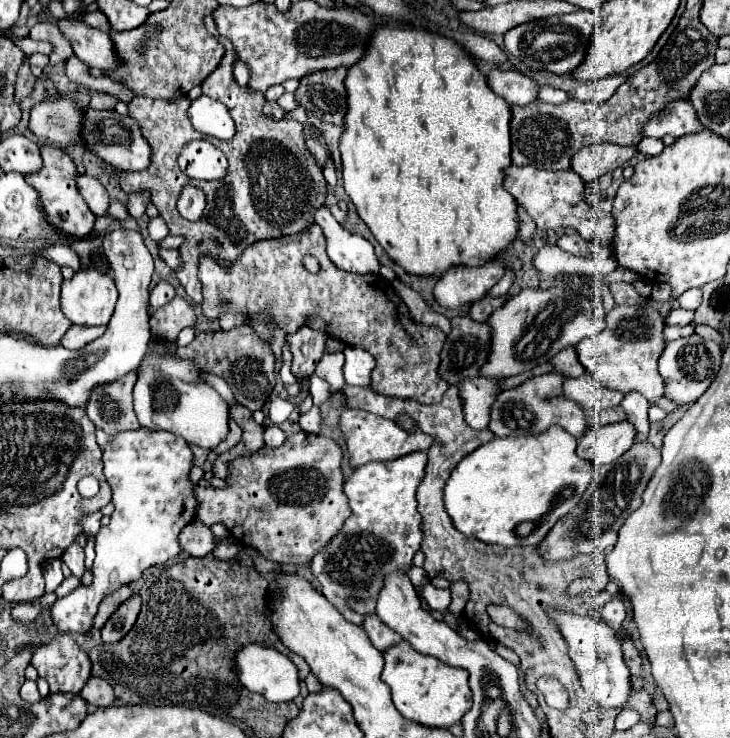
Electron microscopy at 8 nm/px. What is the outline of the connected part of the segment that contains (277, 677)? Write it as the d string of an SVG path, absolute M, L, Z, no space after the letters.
M257 643L243 645L235 653L233 667L235 667L235 675L237 675L239 683L243 687L247 687L249 691L263 695L267 701L273 701L273 703L293 701L299 695L297 667L291 663L291 659L287 659L285 655L281 655L279 651L275 651L271 647L263 647L263 645L257 645Z

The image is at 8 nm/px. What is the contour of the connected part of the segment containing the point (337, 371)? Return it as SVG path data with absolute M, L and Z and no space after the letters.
M325 353L323 359L317 363L315 373L329 383L331 395L341 391L345 385L343 379L343 353Z

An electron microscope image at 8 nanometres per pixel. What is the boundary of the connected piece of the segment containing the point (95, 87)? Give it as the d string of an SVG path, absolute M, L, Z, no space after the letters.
M69 57L65 61L65 75L75 81L77 85L83 85L91 91L105 91L105 93L123 93L123 87L121 85L115 85L111 79L109 81L103 81L103 77L93 77L89 73L89 65L87 63L81 63L77 57Z

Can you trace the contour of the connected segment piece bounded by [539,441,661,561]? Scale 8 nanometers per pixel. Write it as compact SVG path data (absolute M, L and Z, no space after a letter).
M637 441L625 455L621 455L621 459L601 465L593 475L593 481L589 483L579 505L557 521L553 531L549 531L545 541L539 545L539 551L551 561L561 561L581 553L605 553L607 549L611 549L625 519L641 505L641 495L659 463L659 449L649 441Z

